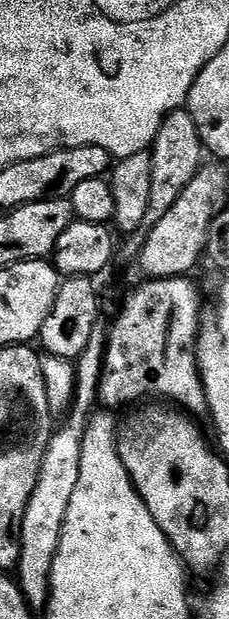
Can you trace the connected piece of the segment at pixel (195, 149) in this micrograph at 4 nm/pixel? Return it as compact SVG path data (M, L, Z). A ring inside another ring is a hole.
M187 109L172 110L155 127L156 139L150 144L152 155L152 191L148 197L148 214L153 219L161 218L170 207L176 203L178 196L194 180L196 173L200 171L205 161L206 147L194 120L189 116Z

